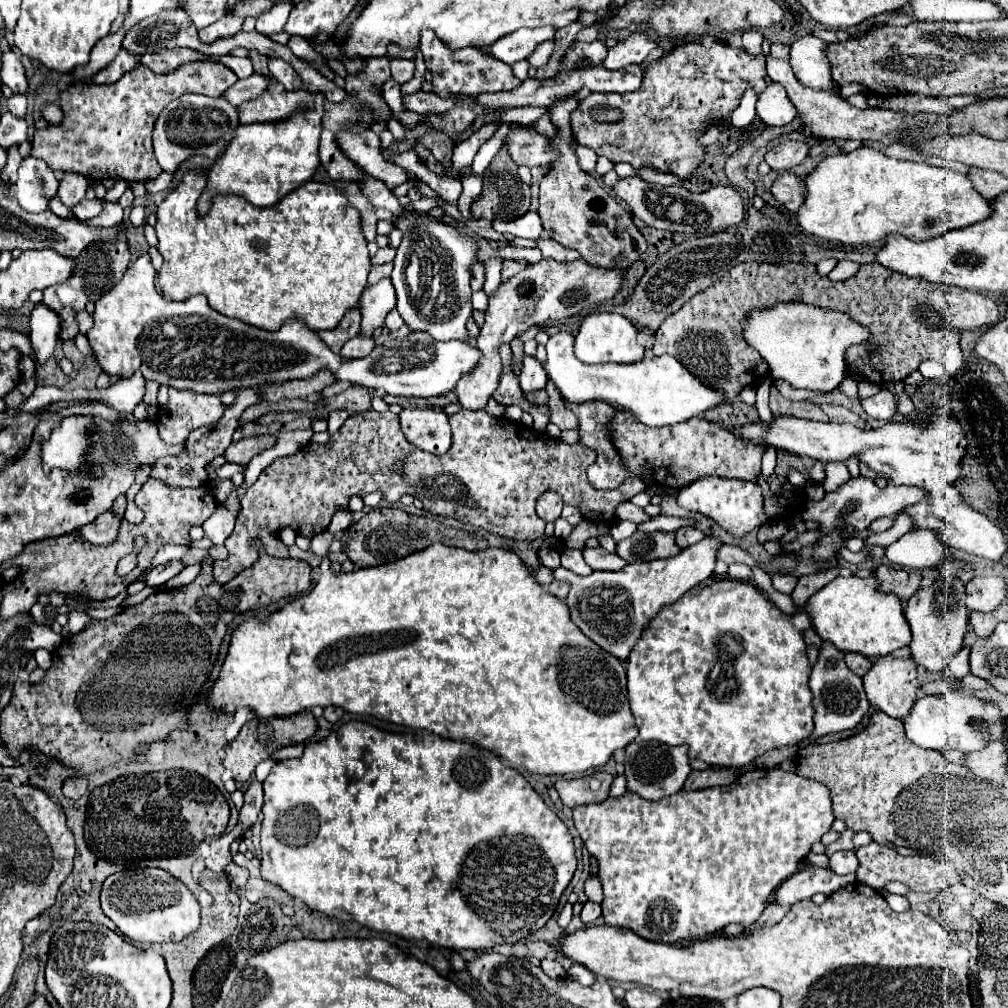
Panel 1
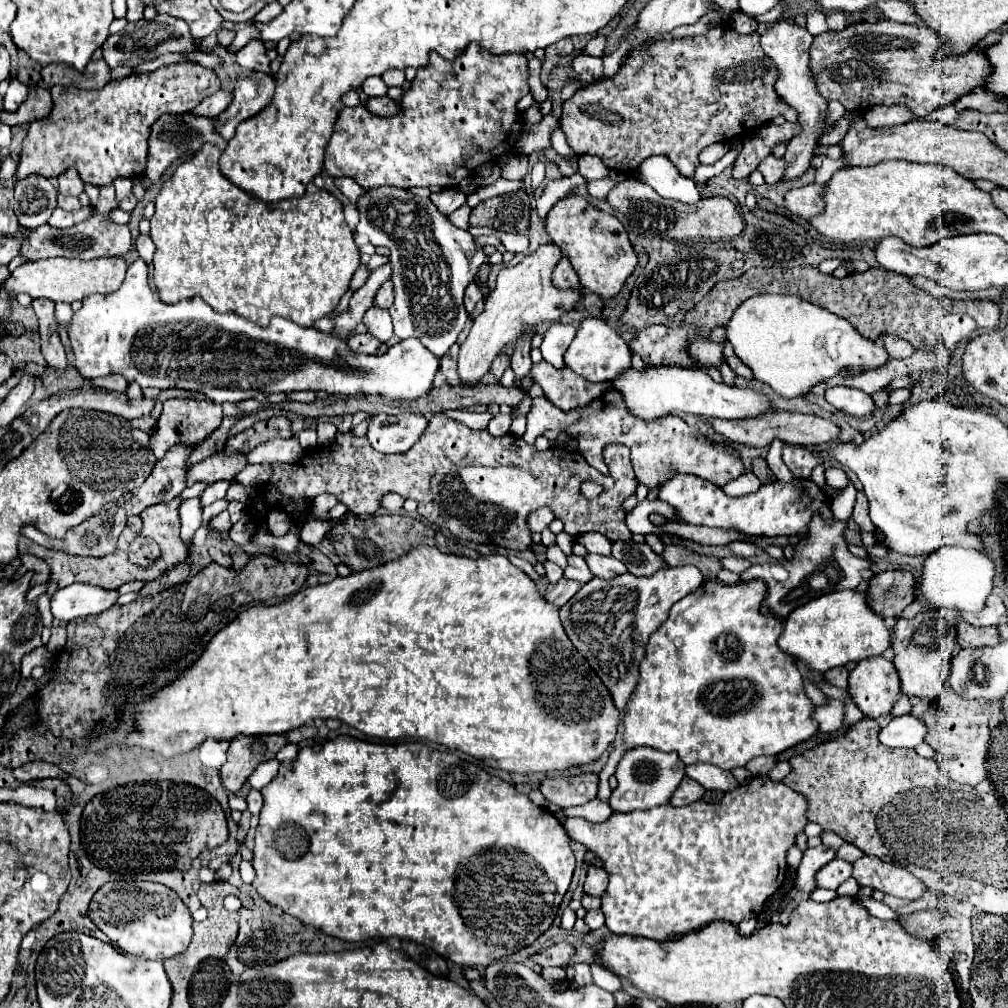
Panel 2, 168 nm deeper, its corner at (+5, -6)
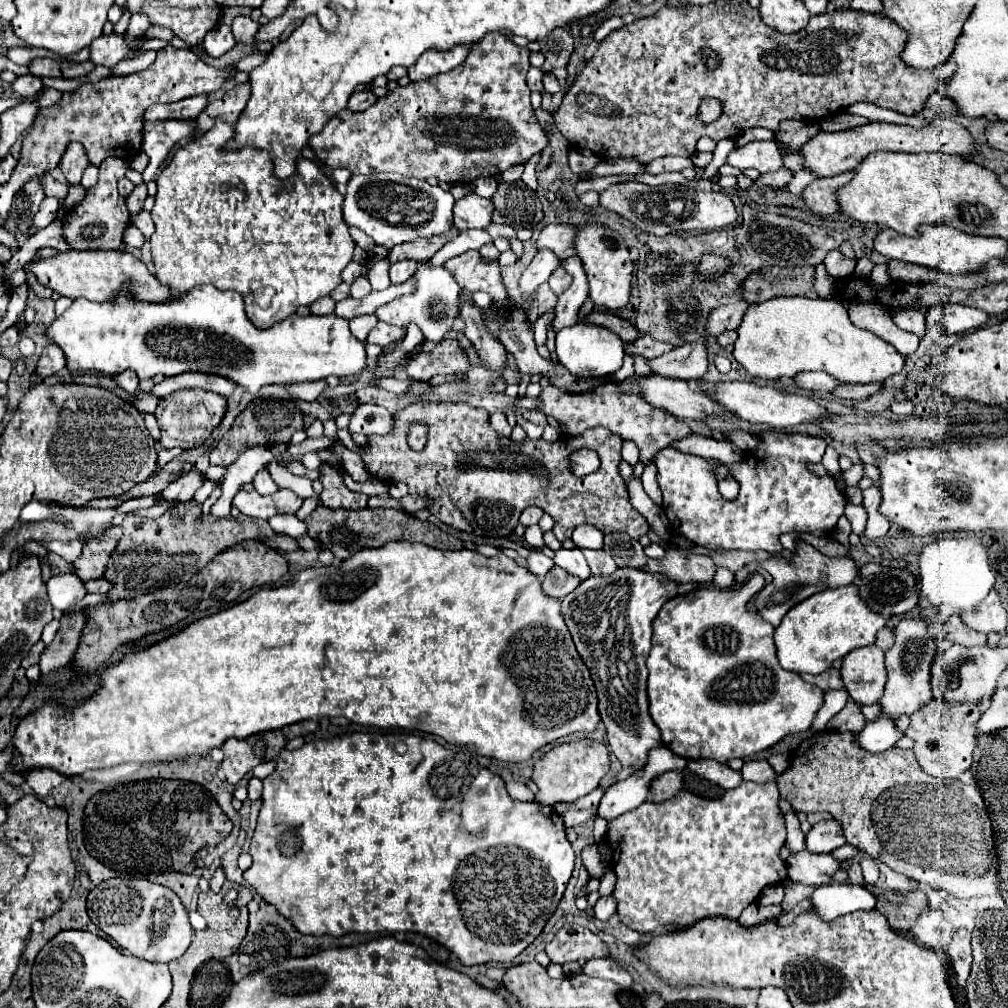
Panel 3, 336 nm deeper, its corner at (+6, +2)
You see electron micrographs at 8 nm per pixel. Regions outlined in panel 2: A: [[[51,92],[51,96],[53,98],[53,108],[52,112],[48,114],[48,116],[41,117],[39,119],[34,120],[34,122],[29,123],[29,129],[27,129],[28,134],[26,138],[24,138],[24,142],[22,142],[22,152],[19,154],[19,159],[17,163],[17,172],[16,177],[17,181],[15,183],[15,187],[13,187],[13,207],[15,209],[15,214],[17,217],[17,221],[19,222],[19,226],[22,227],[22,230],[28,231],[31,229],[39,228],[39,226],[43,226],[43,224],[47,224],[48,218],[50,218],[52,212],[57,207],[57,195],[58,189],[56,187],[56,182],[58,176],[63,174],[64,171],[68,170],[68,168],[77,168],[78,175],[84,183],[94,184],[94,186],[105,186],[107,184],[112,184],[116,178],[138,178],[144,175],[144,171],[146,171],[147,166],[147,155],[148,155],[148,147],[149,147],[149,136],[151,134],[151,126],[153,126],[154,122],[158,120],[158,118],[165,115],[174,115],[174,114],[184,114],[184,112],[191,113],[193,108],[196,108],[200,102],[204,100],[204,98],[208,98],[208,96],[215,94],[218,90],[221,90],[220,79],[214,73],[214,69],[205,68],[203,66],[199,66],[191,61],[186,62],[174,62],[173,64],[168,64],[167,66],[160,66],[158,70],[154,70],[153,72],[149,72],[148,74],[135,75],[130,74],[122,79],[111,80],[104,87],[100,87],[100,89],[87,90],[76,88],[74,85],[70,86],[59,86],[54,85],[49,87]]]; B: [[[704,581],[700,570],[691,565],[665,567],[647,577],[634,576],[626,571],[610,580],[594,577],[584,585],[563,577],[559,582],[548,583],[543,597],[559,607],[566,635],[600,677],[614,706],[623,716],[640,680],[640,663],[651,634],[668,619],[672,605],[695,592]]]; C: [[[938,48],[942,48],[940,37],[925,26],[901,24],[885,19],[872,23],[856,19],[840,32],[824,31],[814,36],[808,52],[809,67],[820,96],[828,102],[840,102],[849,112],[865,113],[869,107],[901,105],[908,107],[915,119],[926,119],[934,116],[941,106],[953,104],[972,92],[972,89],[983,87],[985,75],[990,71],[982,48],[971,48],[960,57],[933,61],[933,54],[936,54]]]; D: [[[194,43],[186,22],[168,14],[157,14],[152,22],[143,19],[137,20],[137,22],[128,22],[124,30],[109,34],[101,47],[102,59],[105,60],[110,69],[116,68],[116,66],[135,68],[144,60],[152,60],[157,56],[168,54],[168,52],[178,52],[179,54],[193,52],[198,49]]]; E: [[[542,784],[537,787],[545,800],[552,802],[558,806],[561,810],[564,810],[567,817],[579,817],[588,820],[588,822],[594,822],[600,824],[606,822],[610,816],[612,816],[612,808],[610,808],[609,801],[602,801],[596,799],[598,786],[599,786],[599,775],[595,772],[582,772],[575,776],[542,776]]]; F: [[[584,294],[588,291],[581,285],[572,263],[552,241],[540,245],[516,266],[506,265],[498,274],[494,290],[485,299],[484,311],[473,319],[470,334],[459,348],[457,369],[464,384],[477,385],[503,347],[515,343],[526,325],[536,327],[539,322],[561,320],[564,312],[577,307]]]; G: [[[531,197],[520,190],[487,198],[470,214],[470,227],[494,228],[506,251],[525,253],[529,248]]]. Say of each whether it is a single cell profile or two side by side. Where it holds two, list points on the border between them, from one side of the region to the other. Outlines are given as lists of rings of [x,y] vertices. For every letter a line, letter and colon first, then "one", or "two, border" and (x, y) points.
A: two, border (17, 180), (31, 174), (54, 180)
B: two, border (582, 584), (578, 591), (559, 607)
C: one
D: one
E: two, border (595, 798), (580, 805), (567, 807), (564, 810)
F: two, border (562, 256), (553, 269), (551, 283), (559, 289), (578, 289), (582, 287)
G: two, border (497, 233), (499, 231), (512, 231), (526, 235)

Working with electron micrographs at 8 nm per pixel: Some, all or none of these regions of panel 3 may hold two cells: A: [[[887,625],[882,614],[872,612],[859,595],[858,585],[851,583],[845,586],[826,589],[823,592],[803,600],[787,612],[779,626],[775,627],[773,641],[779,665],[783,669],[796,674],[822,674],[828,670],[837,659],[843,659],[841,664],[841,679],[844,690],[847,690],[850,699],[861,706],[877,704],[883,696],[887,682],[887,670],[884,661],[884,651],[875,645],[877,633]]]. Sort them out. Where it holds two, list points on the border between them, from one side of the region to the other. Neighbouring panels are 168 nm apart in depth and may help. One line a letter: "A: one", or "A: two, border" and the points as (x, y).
A: two, border (874, 644), (857, 647), (849, 651), (843, 658)

